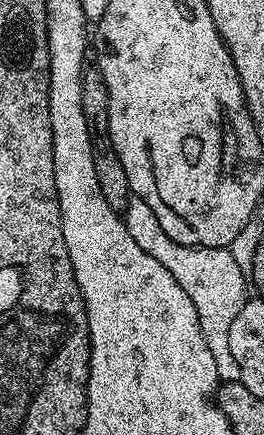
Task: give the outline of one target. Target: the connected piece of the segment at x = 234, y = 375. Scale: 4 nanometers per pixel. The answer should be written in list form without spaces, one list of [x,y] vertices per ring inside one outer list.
[[[135,195],[130,197],[124,219],[128,234],[136,238],[136,246],[140,246],[144,254],[156,258],[156,262],[160,262],[160,266],[164,266],[164,270],[168,270],[168,274],[172,274],[172,278],[184,286],[188,298],[192,298],[208,350],[212,350],[212,358],[216,358],[219,381],[240,381],[240,366],[236,358],[232,358],[232,349],[228,347],[228,330],[232,330],[232,318],[240,314],[248,299],[248,278],[240,266],[236,266],[236,258],[232,258],[229,248],[185,248],[164,234],[156,214],[152,214],[152,206]]]

